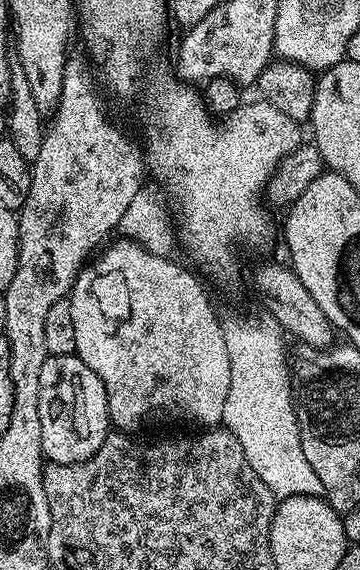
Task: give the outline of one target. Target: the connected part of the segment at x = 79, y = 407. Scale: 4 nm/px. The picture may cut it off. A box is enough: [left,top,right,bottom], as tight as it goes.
[39,354,110,466]

